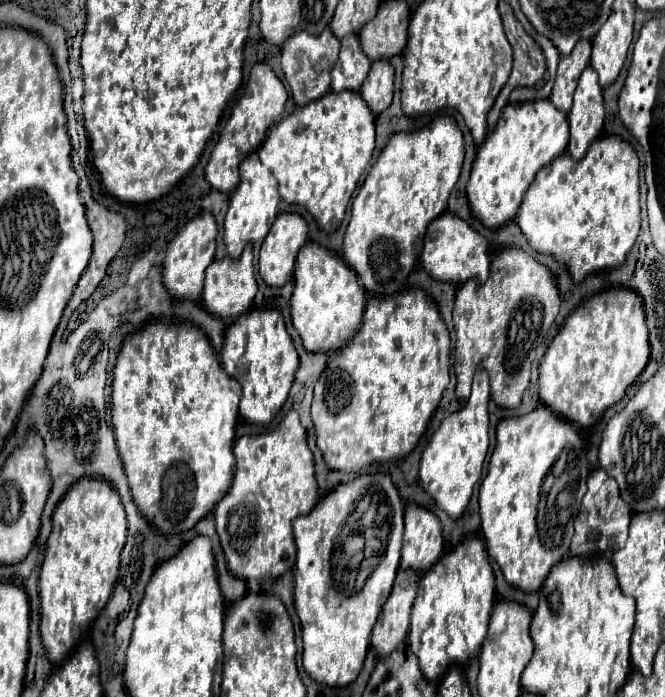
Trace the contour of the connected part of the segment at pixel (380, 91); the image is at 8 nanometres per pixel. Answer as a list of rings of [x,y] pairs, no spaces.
[[[387,60],[373,62],[369,76],[361,86],[361,96],[375,116],[389,108],[393,98],[393,66]]]

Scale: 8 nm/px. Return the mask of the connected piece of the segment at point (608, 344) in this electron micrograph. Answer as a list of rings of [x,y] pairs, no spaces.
[[[611,288],[599,292],[593,298],[589,298],[585,304],[581,304],[565,320],[561,332],[549,344],[539,366],[541,402],[561,418],[567,418],[569,422],[581,428],[591,428],[601,420],[601,416],[609,406],[617,404],[625,396],[627,388],[637,380],[637,376],[647,366],[647,360],[649,360],[649,340],[647,340],[643,302],[639,300],[639,294],[627,288]]]

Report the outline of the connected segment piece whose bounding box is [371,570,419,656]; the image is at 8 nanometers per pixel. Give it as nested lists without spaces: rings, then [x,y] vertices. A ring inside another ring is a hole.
[[[399,570],[393,592],[381,610],[381,616],[373,628],[371,646],[377,656],[393,652],[407,636],[411,606],[417,596],[419,574],[411,570]]]

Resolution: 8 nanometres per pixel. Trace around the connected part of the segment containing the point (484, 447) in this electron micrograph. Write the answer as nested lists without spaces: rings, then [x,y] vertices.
[[[477,372],[473,378],[473,388],[467,404],[443,420],[443,424],[433,434],[421,456],[419,482],[423,490],[435,500],[435,504],[457,520],[463,516],[473,488],[483,472],[483,462],[489,450],[489,376],[487,372]]]

